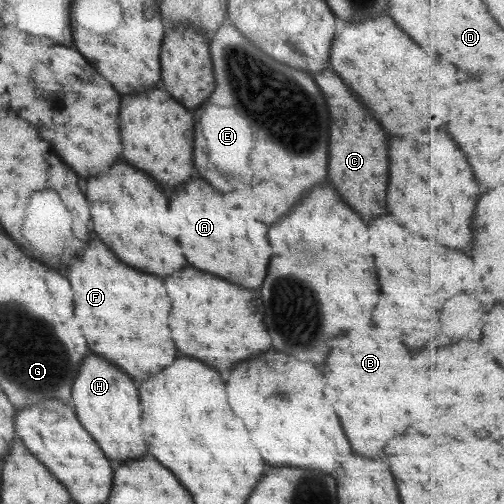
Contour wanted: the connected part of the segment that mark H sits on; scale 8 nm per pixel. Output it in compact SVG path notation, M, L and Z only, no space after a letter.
M87 356L79 368L79 374L71 388L73 410L79 424L89 432L89 436L97 442L105 458L113 462L137 460L147 452L143 432L139 428L141 410L135 384L119 370L115 370L109 362L99 360L95 356Z

